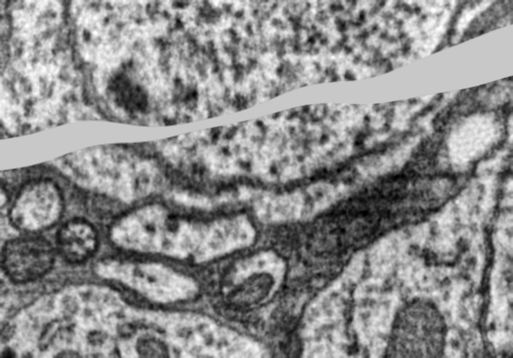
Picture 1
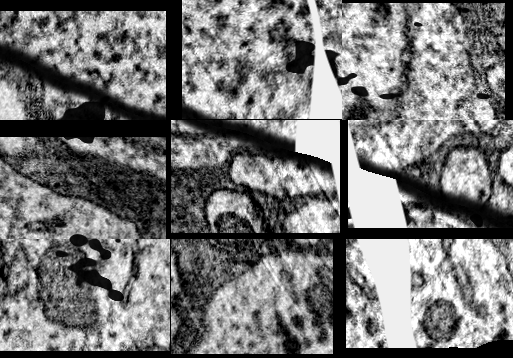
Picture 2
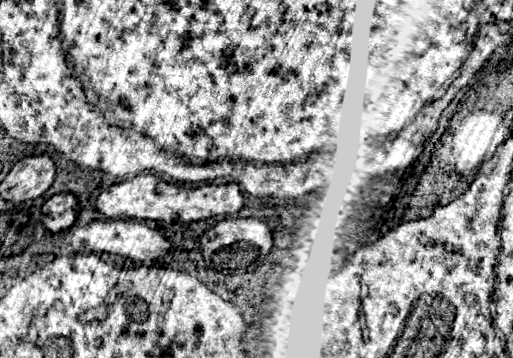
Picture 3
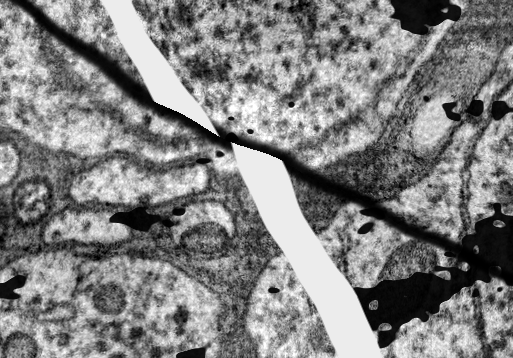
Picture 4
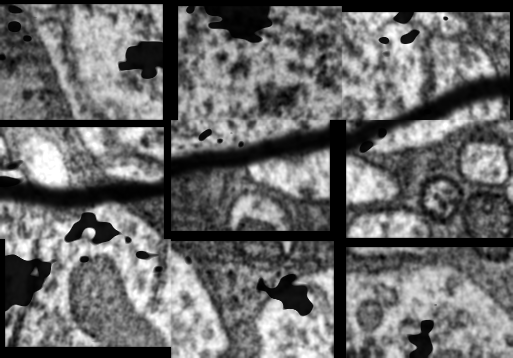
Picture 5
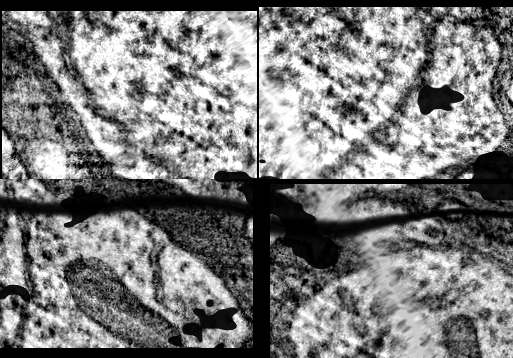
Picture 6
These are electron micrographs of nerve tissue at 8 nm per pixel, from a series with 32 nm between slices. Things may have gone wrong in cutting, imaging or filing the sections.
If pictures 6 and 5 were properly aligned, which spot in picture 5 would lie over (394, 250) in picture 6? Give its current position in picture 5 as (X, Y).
(386, 266)

